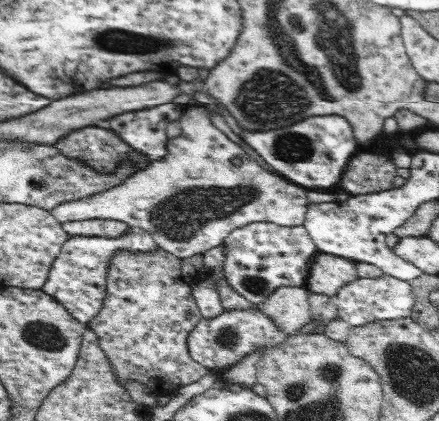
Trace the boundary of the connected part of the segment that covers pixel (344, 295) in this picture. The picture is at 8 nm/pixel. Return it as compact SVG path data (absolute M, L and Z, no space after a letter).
M384 274L379 278L359 278L351 284L345 284L334 296L338 317L352 328L372 324L380 320L409 317L413 312L413 290L408 281Z

